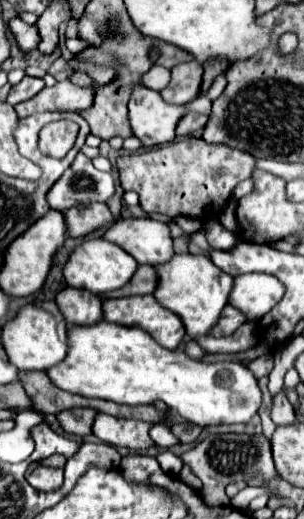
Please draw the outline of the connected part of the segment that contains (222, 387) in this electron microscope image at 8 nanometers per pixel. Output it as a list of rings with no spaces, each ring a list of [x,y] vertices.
[[[111,322],[93,324],[89,328],[71,326],[67,330],[67,356],[57,366],[47,370],[51,382],[71,394],[79,394],[85,398],[103,398],[117,404],[153,404],[153,400],[163,400],[171,410],[179,412],[185,420],[199,426],[217,426],[217,424],[237,424],[249,422],[259,406],[261,406],[261,390],[257,386],[251,370],[239,362],[217,362],[217,364],[201,364],[195,358],[185,356],[183,352],[173,352],[157,346],[155,340],[141,328],[117,326]]]

